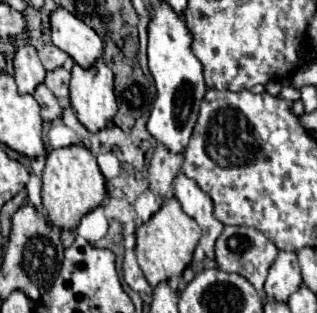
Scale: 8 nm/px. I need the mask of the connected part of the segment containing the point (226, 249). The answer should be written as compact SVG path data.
M226 225L222 235L216 241L216 263L218 263L218 269L222 269L226 273L242 275L244 279L248 279L256 287L258 293L262 293L262 285L266 281L268 269L274 263L276 255L278 255L278 247L254 227Z

